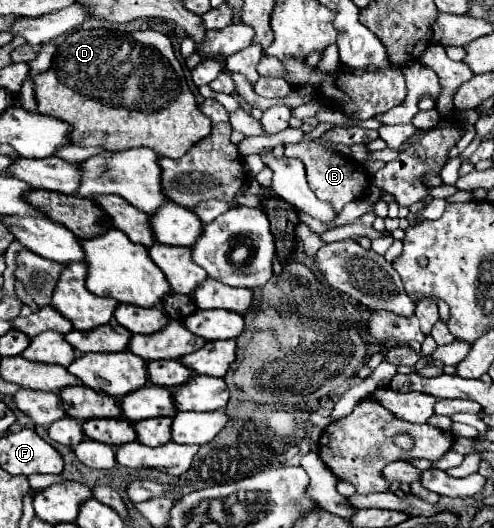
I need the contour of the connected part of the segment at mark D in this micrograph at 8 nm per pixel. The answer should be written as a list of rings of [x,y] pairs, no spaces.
[[[78,30],[74,34],[70,34],[62,44],[58,44],[54,60],[52,60],[52,68],[40,76],[36,76],[36,100],[38,100],[38,112],[40,114],[48,114],[54,116],[58,120],[68,122],[74,130],[72,130],[72,140],[78,146],[102,146],[106,150],[130,150],[130,148],[152,148],[158,156],[166,156],[166,158],[182,158],[190,146],[194,146],[198,140],[206,138],[212,132],[212,120],[202,114],[188,82],[184,76],[184,64],[176,58],[172,42],[168,36],[154,32],[154,30],[142,30],[142,32],[110,32],[110,30]]]

